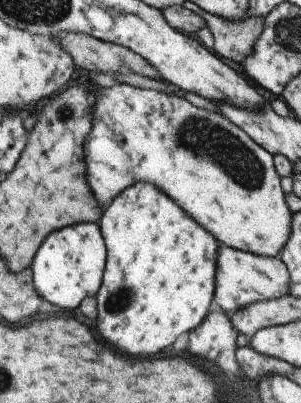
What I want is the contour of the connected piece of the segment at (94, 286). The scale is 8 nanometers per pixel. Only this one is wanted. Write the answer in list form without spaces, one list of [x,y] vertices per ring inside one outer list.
[[[99,223],[74,224],[51,232],[40,244],[30,266],[34,288],[49,309],[76,310],[84,298],[96,296],[106,259],[106,244]]]

